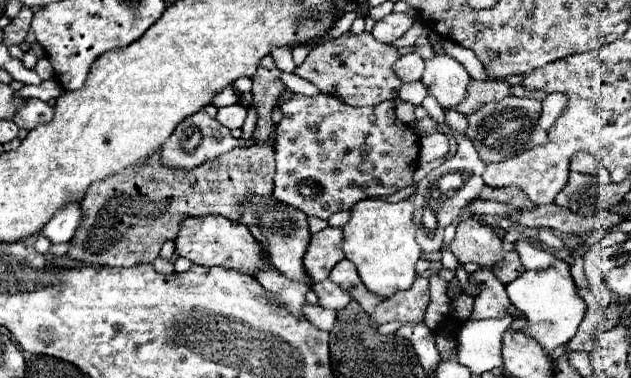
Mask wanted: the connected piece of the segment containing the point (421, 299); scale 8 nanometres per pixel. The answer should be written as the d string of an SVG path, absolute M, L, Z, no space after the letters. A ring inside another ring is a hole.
M417 276L417 280L413 282L413 286L409 290L397 292L393 298L383 300L371 314L371 320L377 324L387 324L387 322L421 324L427 302L429 302L427 278Z

